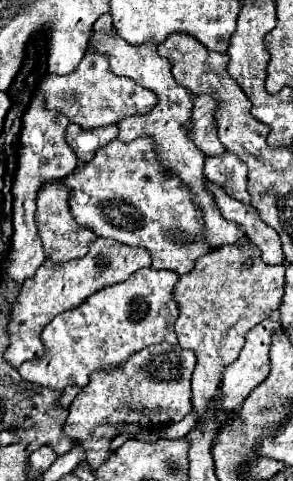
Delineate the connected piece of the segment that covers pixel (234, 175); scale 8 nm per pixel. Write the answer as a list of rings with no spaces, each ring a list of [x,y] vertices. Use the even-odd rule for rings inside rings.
[[[233,152],[209,156],[205,160],[205,176],[235,200],[251,204],[251,196],[247,192],[247,166]]]

